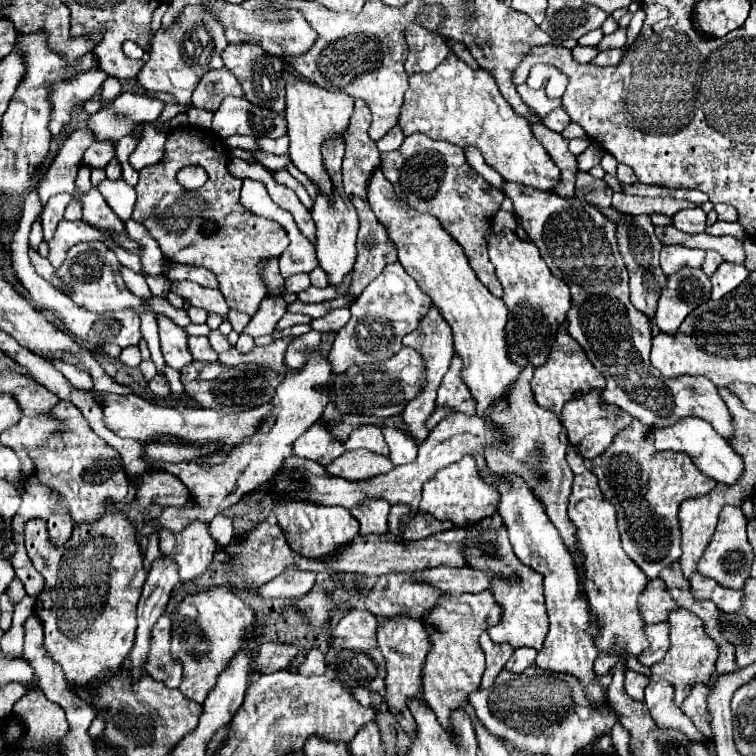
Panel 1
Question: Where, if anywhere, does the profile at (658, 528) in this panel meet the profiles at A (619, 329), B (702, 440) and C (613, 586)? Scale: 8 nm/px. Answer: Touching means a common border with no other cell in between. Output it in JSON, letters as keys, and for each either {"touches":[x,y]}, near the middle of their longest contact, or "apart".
{"A":{"touches":[643,423]},"B":{"touches":[682,453]},"C":{"touches":[616,519]}}

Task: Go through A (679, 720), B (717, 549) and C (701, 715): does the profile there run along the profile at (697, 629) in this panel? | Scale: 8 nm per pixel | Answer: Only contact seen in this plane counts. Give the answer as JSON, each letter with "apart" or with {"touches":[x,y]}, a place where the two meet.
{"A":{"touches":[671,686]},"B":"apart","C":{"touches":[690,690]}}

